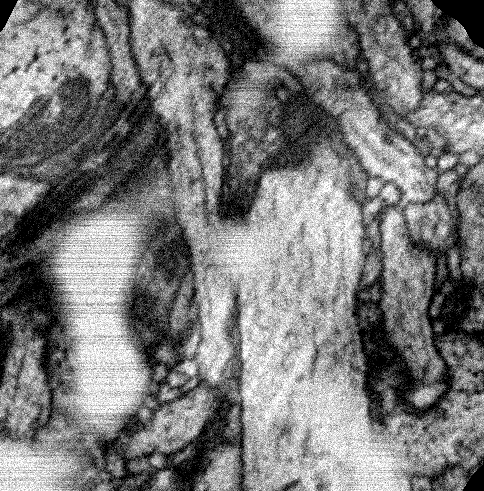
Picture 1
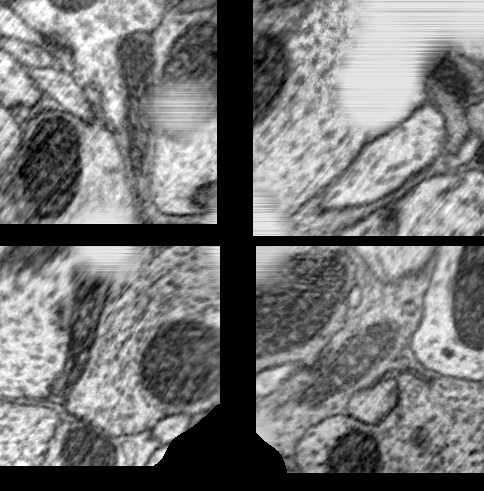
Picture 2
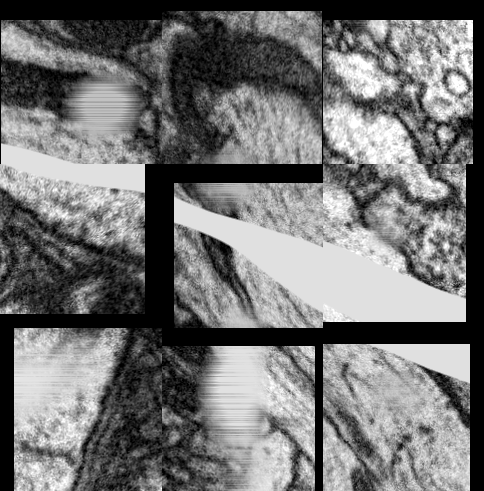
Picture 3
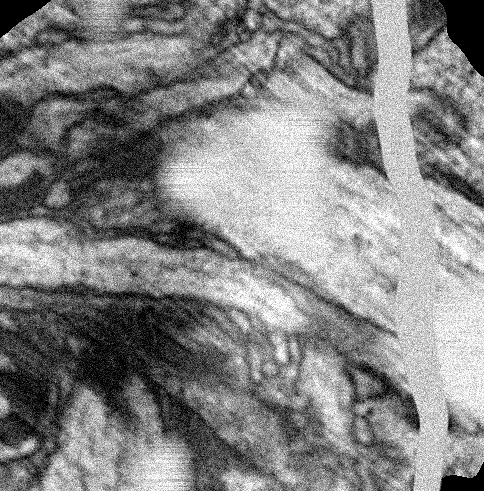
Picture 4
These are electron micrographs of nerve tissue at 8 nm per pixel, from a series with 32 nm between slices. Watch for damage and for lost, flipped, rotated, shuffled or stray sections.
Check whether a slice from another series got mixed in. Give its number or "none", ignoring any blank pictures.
2

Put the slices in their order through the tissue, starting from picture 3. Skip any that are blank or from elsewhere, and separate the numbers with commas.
3, 4, 1

